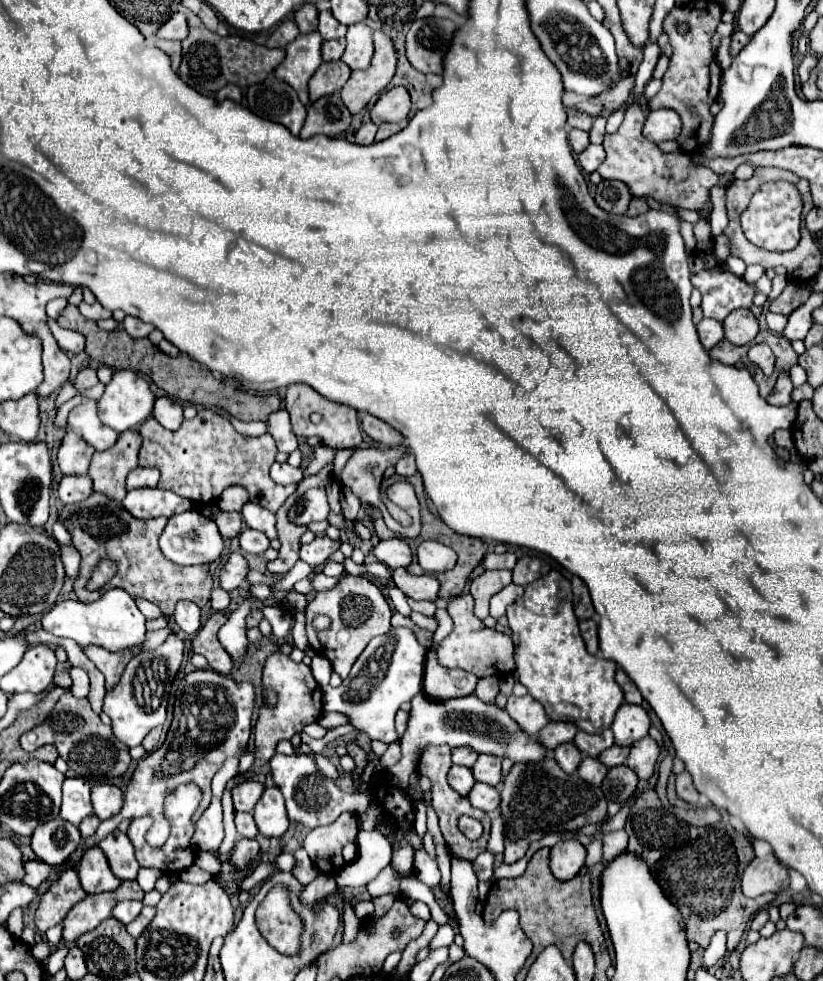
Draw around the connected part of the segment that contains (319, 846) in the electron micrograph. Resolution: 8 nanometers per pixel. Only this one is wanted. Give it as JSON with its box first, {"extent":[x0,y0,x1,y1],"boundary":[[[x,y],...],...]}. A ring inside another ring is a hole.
{"extent":[304,812,358,876],"boundary":[[[342,812],[336,822],[328,826],[320,826],[318,830],[308,832],[304,840],[304,848],[314,862],[314,866],[328,876],[334,876],[334,872],[340,870],[342,864],[332,864],[334,856],[340,856],[342,848],[348,842],[354,842],[358,834],[358,818],[352,812]]]}

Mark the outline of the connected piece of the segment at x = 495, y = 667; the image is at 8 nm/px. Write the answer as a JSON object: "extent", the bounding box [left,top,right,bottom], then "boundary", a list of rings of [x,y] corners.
{"extent":[438,594,514,678],"boundary":[[[462,594],[450,600],[448,614],[454,620],[454,630],[448,638],[438,646],[438,662],[446,668],[462,668],[466,672],[476,674],[478,678],[486,676],[508,676],[514,674],[514,642],[508,634],[500,634],[492,628],[486,628],[482,620],[474,616],[474,598],[470,594]]]}

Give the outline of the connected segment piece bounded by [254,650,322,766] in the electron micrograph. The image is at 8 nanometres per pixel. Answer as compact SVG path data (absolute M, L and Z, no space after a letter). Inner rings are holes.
M274 652L268 656L264 664L264 674L262 674L262 688L270 688L276 692L276 704L266 706L262 704L258 710L258 720L254 726L254 738L256 738L256 766L266 764L274 756L274 748L280 740L292 738L296 732L302 732L302 728L310 722L316 722L322 712L322 690L318 682L312 676L312 670L306 664L298 664L290 660L290 656L282 652Z

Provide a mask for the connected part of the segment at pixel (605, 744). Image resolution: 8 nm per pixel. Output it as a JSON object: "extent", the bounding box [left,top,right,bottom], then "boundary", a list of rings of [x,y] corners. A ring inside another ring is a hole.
{"extent":[574,730,614,758],"boundary":[[[604,730],[602,734],[582,734],[578,732],[576,738],[574,738],[574,744],[576,748],[584,754],[584,756],[590,756],[590,758],[596,758],[602,750],[610,748],[614,744],[614,738],[612,738],[612,730]]]}

